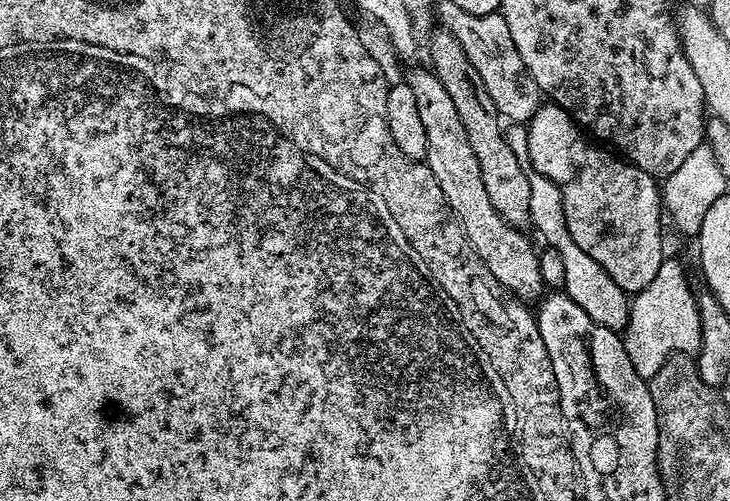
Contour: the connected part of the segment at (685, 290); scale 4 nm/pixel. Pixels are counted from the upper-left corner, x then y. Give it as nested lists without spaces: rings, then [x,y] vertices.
[[[665,258],[658,266],[658,274],[642,291],[631,297],[628,309],[628,325],[622,330],[622,339],[634,370],[645,378],[658,374],[658,370],[679,352],[695,354],[700,351],[700,319],[696,305],[697,293],[678,261]]]

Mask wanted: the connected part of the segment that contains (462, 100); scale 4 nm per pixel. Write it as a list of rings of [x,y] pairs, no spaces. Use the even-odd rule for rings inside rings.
[[[436,30],[433,34],[432,41],[428,44],[428,56],[432,59],[430,67],[436,73],[438,82],[446,86],[446,91],[458,110],[458,118],[462,118],[462,126],[470,137],[470,146],[474,146],[478,170],[482,170],[482,182],[494,210],[498,210],[498,214],[502,214],[508,224],[521,230],[527,229],[530,224],[529,169],[522,162],[518,162],[514,150],[510,150],[504,137],[505,125],[502,123],[501,114],[494,106],[494,98],[486,94],[486,86],[482,86],[478,70],[474,70],[470,58],[466,58],[466,50],[458,46],[458,38],[443,30]]]

